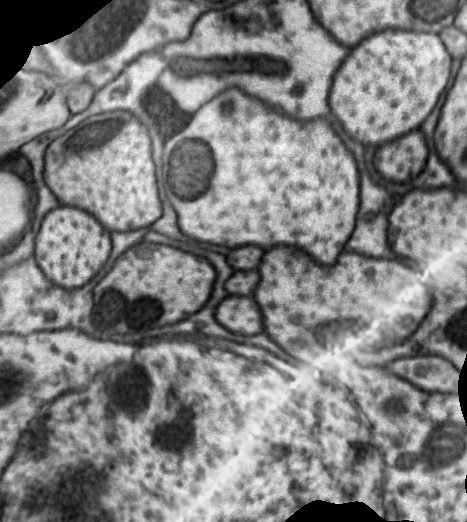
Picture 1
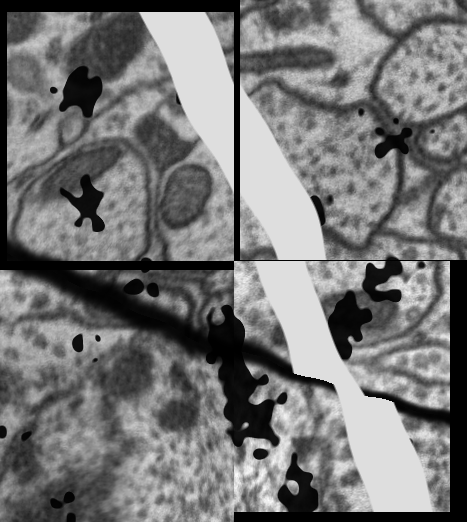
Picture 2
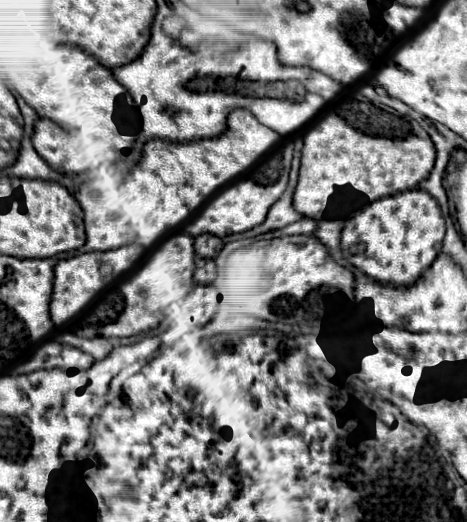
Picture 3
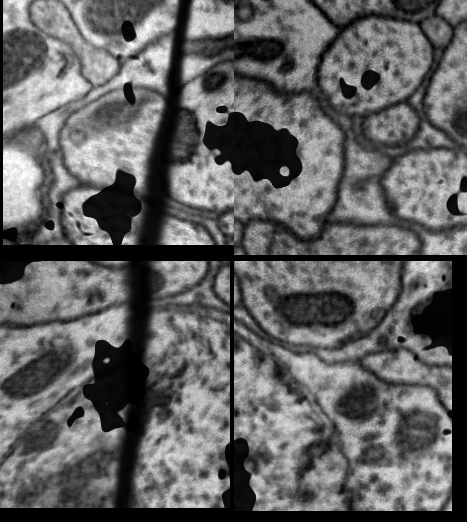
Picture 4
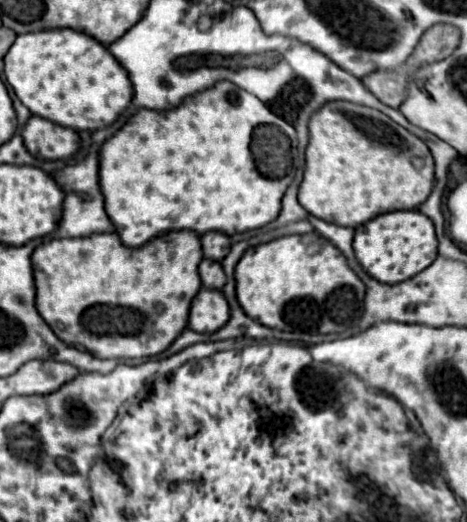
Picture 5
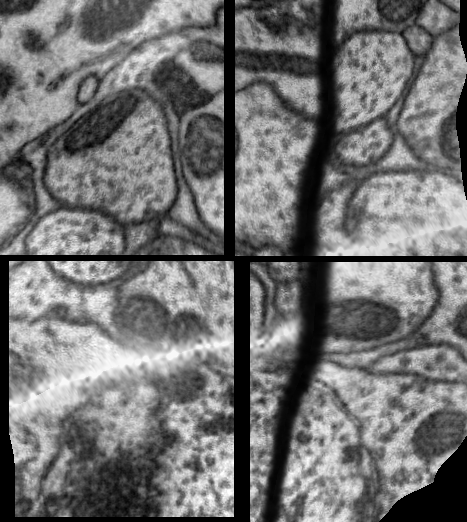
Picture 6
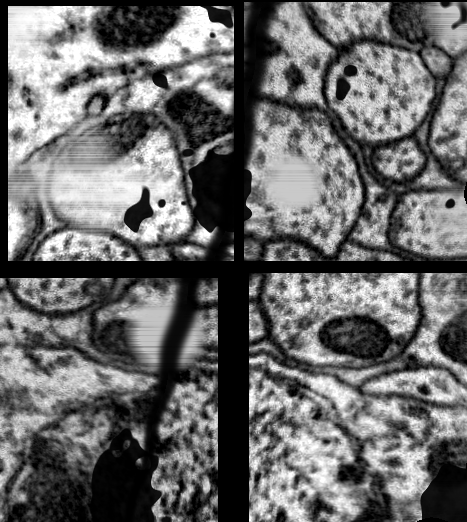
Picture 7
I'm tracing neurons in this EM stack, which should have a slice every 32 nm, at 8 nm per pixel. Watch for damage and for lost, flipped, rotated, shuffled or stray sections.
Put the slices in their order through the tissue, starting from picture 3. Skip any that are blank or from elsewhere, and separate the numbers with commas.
3, 7, 6, 2, 1, 5, 4

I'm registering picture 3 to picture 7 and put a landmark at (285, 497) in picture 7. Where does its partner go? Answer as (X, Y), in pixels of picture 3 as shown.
(159, 485)

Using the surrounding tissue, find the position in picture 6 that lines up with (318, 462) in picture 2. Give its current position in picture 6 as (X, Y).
(369, 464)

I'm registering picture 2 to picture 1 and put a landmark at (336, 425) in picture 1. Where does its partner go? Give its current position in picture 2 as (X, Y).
(284, 419)

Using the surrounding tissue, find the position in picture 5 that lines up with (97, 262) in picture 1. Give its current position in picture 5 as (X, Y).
(365, 260)

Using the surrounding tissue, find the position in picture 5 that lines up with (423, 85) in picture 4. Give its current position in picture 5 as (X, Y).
(15, 97)

